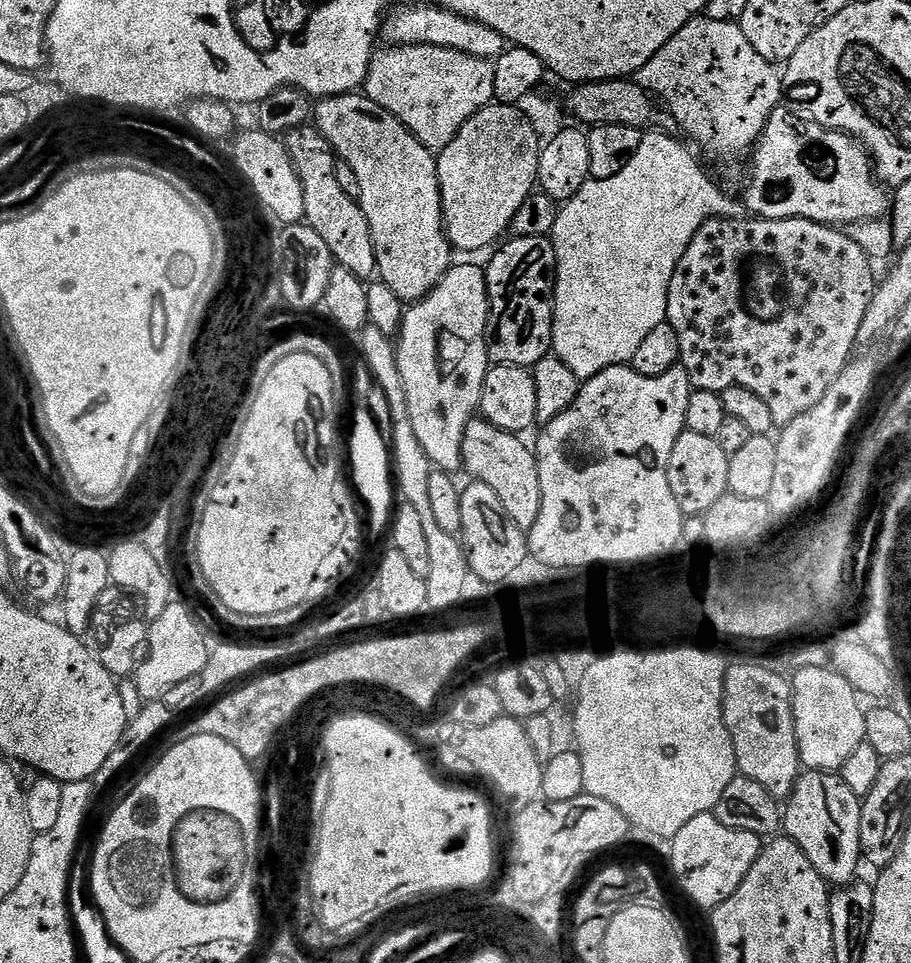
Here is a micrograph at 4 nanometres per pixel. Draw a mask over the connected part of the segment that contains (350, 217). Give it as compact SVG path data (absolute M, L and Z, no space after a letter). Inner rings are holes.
M315 126L296 128L283 137L292 159L294 170L302 182L302 198L306 198L304 220L330 246L333 261L339 267L350 270L358 279L368 282L377 275L374 242L370 238L370 222L360 209L360 201L350 198L338 183L336 152ZM372 276L372 277L371 277Z

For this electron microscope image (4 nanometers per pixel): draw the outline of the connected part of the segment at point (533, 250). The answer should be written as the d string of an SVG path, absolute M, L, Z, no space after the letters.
M517 236L509 241L493 251L492 261L486 264L488 358L492 364L513 364L531 369L533 364L552 352L556 255L551 239L546 236Z

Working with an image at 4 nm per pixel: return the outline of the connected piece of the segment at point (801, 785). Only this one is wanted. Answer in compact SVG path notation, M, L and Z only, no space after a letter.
M804 770L783 805L783 835L794 841L806 858L810 858L814 870L818 870L829 885L843 886L857 879L856 871L862 865L858 834L860 801L861 797L846 786L839 774Z

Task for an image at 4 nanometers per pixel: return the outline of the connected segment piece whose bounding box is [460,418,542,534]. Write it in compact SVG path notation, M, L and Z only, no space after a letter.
M474 418L468 423L460 452L464 456L463 471L468 471L472 480L491 486L502 506L506 506L506 514L514 518L514 526L527 534L534 522L538 522L538 514L542 514L542 478L538 478L535 451L520 440L523 439L517 433L502 430L483 418Z

